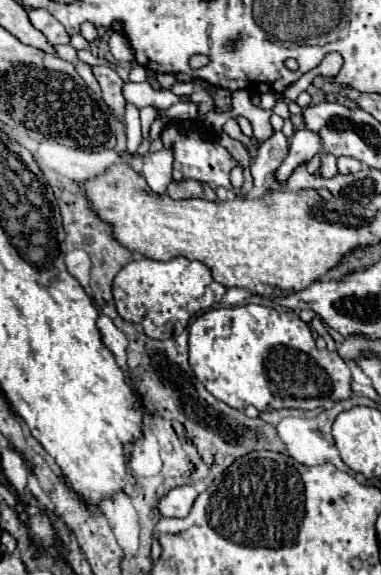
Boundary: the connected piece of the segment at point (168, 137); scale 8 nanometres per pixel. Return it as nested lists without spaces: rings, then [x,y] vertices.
[[[168,122],[164,132],[160,134],[160,140],[164,144],[164,148],[170,148],[172,154],[174,154],[174,164],[172,164],[172,180],[176,182],[182,182],[182,180],[196,180],[196,182],[204,182],[208,184],[212,190],[224,186],[226,190],[234,192],[236,196],[246,196],[254,182],[252,182],[252,174],[250,174],[250,168],[244,168],[244,186],[240,190],[234,190],[230,186],[230,170],[234,166],[238,166],[238,162],[234,160],[234,156],[218,142],[218,140],[212,140],[210,134],[202,132],[192,124],[192,122]]]

